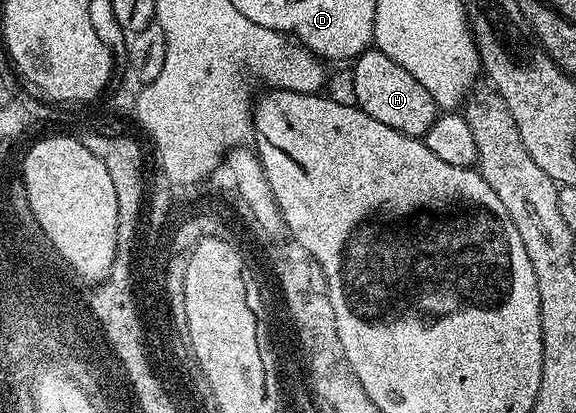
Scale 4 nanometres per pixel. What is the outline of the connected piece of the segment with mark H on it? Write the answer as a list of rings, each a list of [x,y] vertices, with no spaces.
[[[369,48],[355,59],[354,68],[351,67],[352,83],[354,84],[354,96],[356,105],[366,116],[374,116],[381,124],[386,124],[386,128],[394,128],[394,132],[405,134],[411,138],[423,139],[424,134],[434,124],[438,116],[436,101],[402,68],[402,64],[394,64],[390,56],[386,56],[382,51]]]

